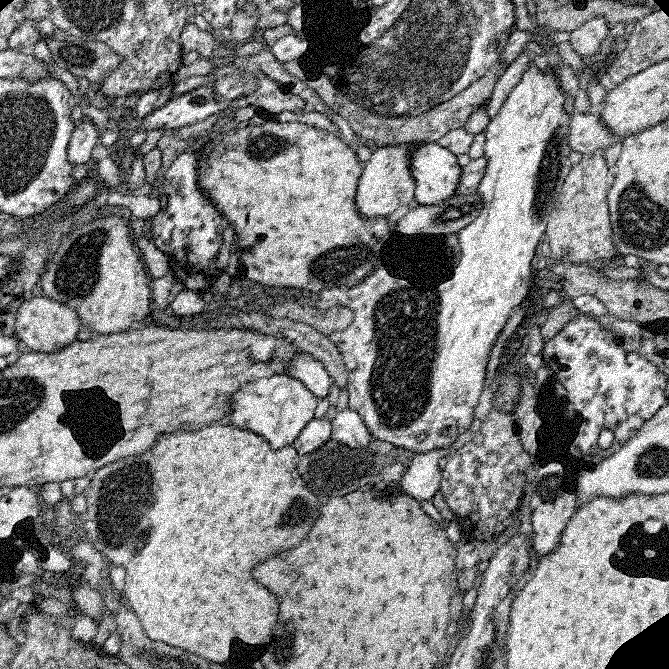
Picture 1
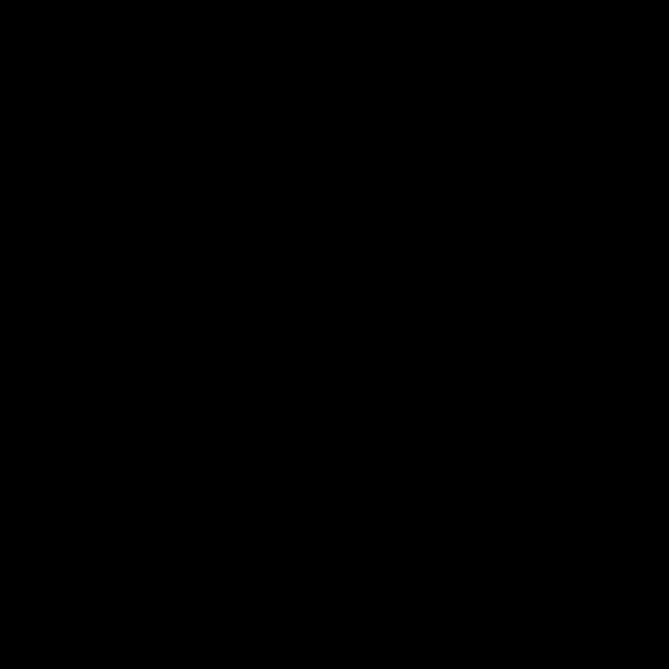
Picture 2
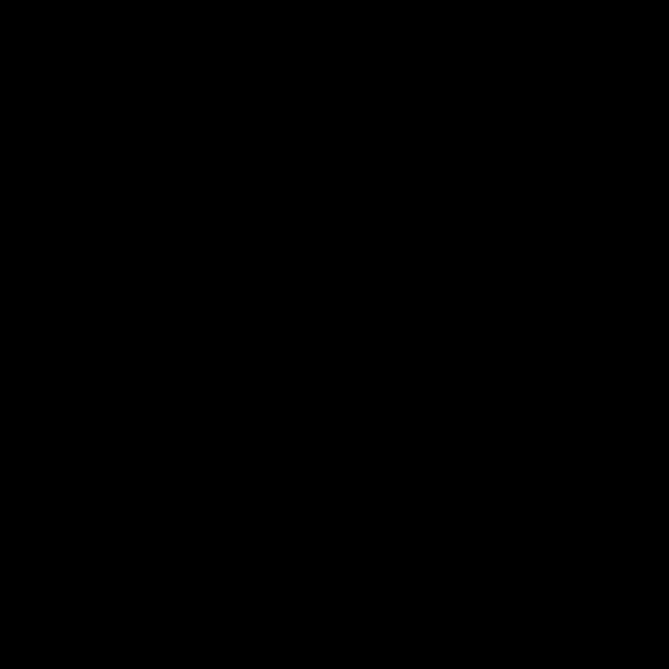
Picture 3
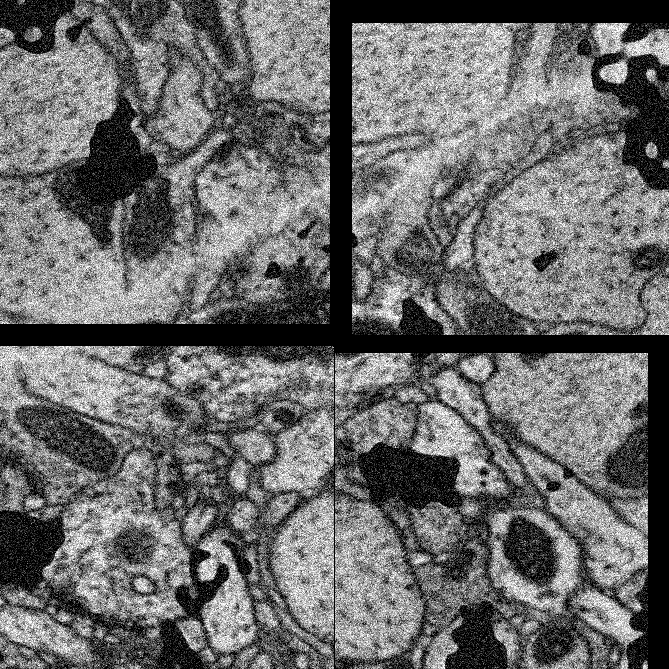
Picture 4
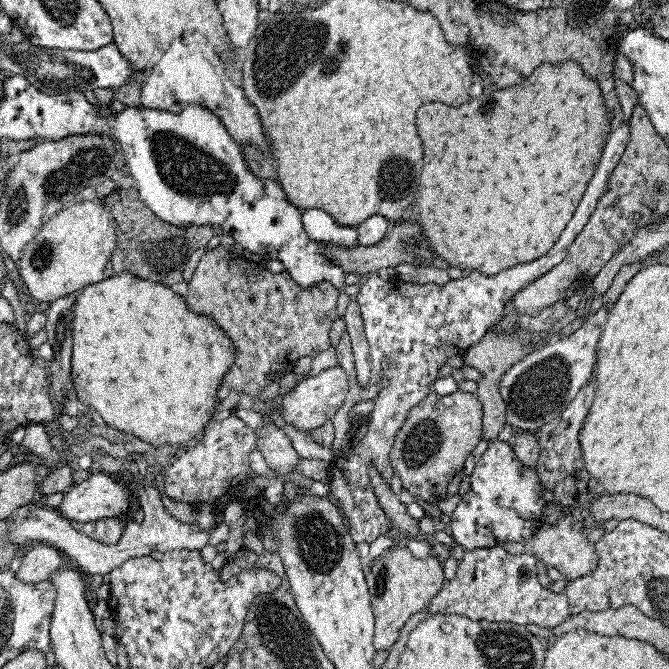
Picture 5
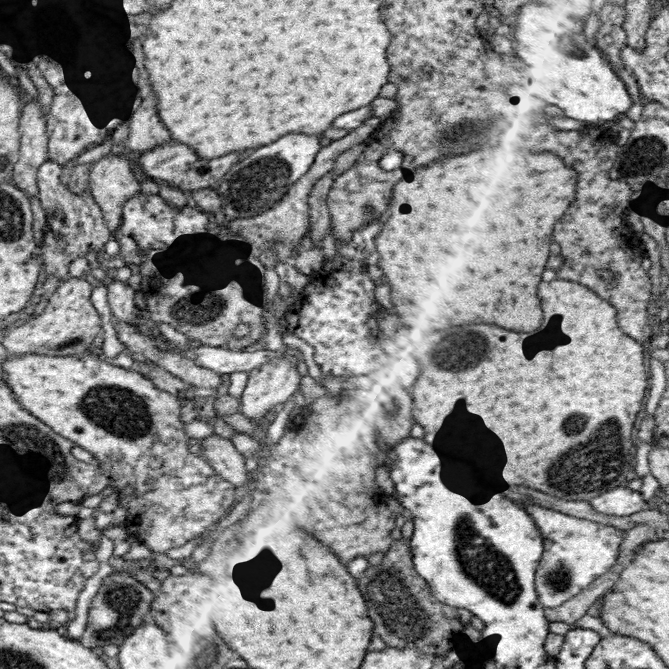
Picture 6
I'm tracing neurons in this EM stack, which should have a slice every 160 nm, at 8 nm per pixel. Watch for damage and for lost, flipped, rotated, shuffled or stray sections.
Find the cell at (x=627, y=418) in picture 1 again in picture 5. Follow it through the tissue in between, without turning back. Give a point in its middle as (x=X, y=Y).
(x=504, y=502)

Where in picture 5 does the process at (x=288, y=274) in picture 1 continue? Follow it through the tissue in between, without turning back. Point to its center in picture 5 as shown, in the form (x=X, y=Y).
(x=151, y=367)

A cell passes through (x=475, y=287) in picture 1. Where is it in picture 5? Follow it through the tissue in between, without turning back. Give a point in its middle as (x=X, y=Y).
(x=411, y=329)

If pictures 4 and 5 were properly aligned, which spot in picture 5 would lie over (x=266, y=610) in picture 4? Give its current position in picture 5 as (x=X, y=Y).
(x=127, y=457)

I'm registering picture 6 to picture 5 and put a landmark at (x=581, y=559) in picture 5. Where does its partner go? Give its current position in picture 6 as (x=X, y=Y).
(x=97, y=140)

